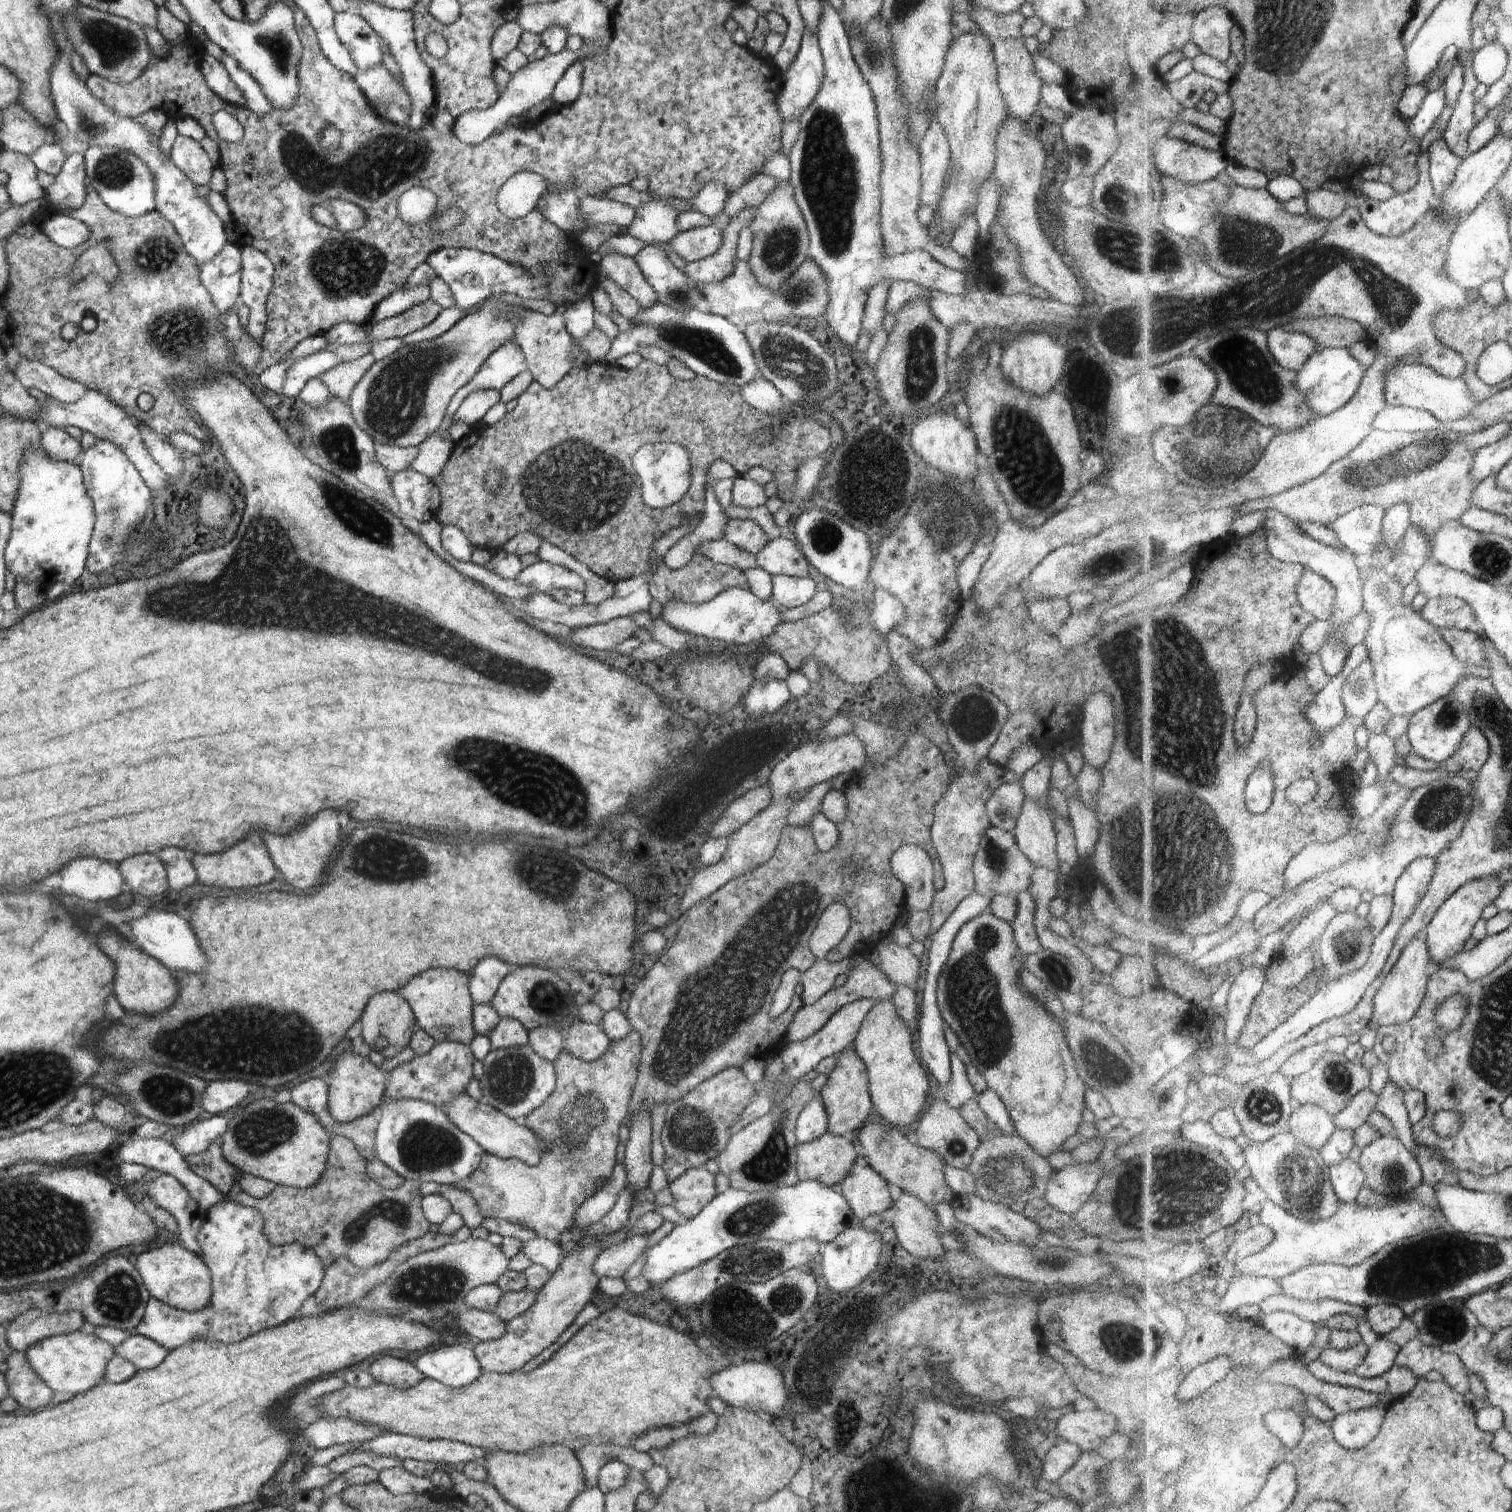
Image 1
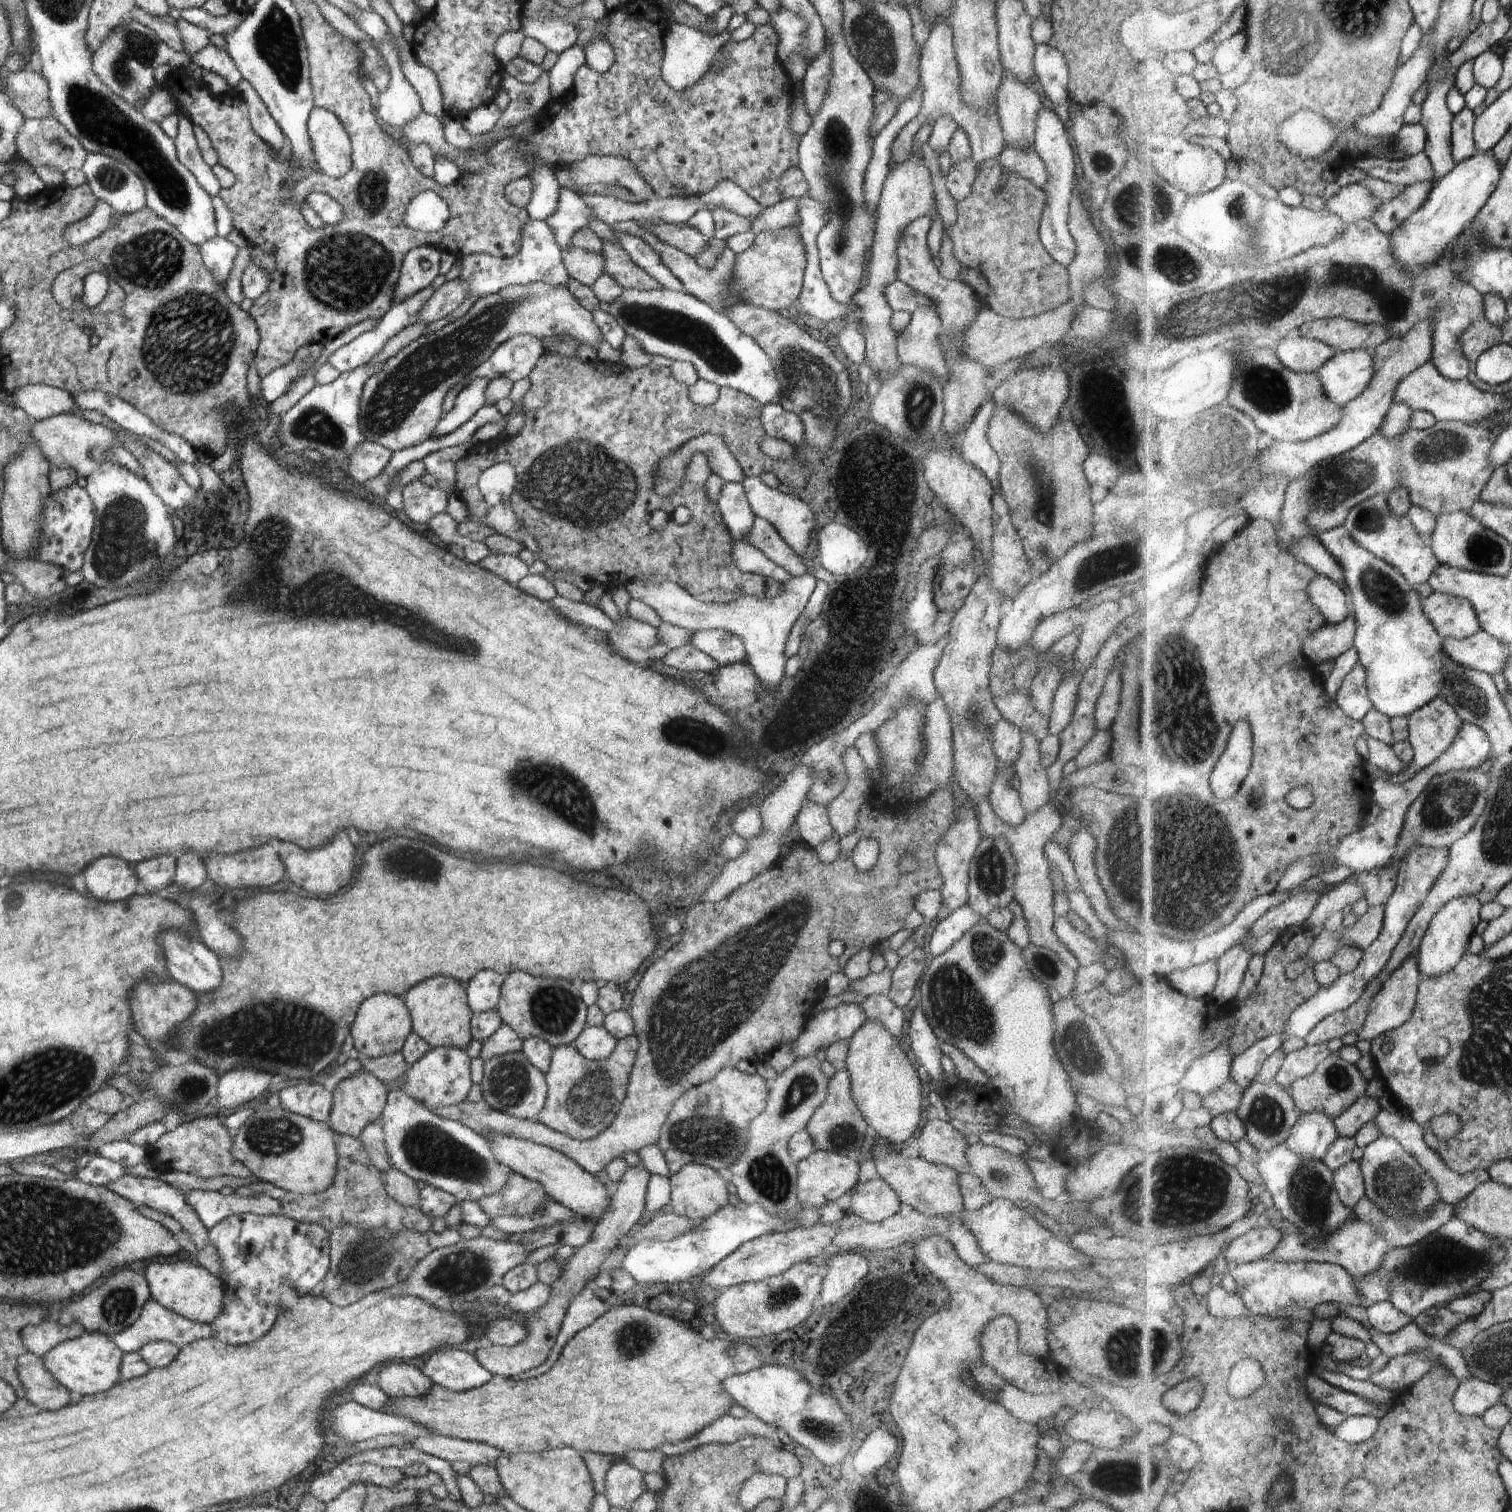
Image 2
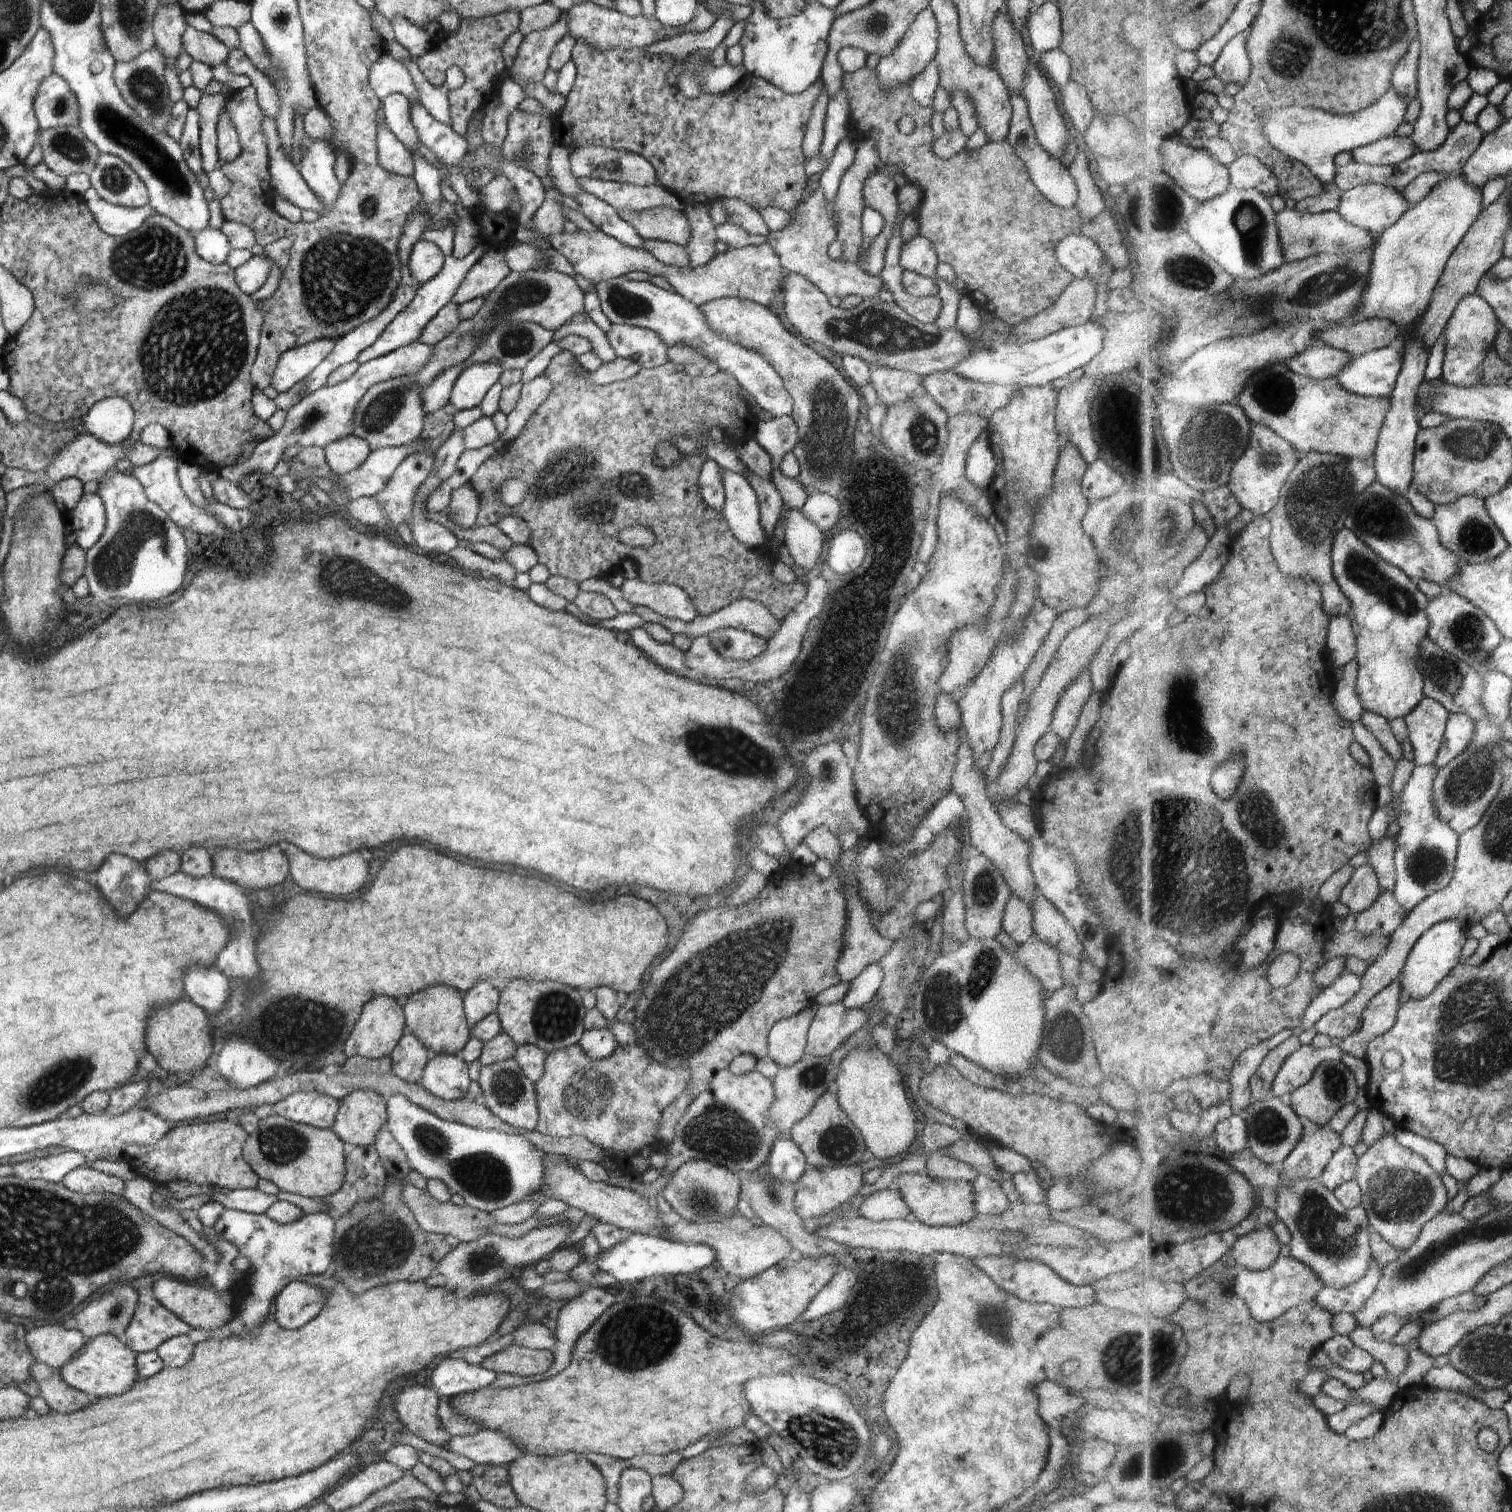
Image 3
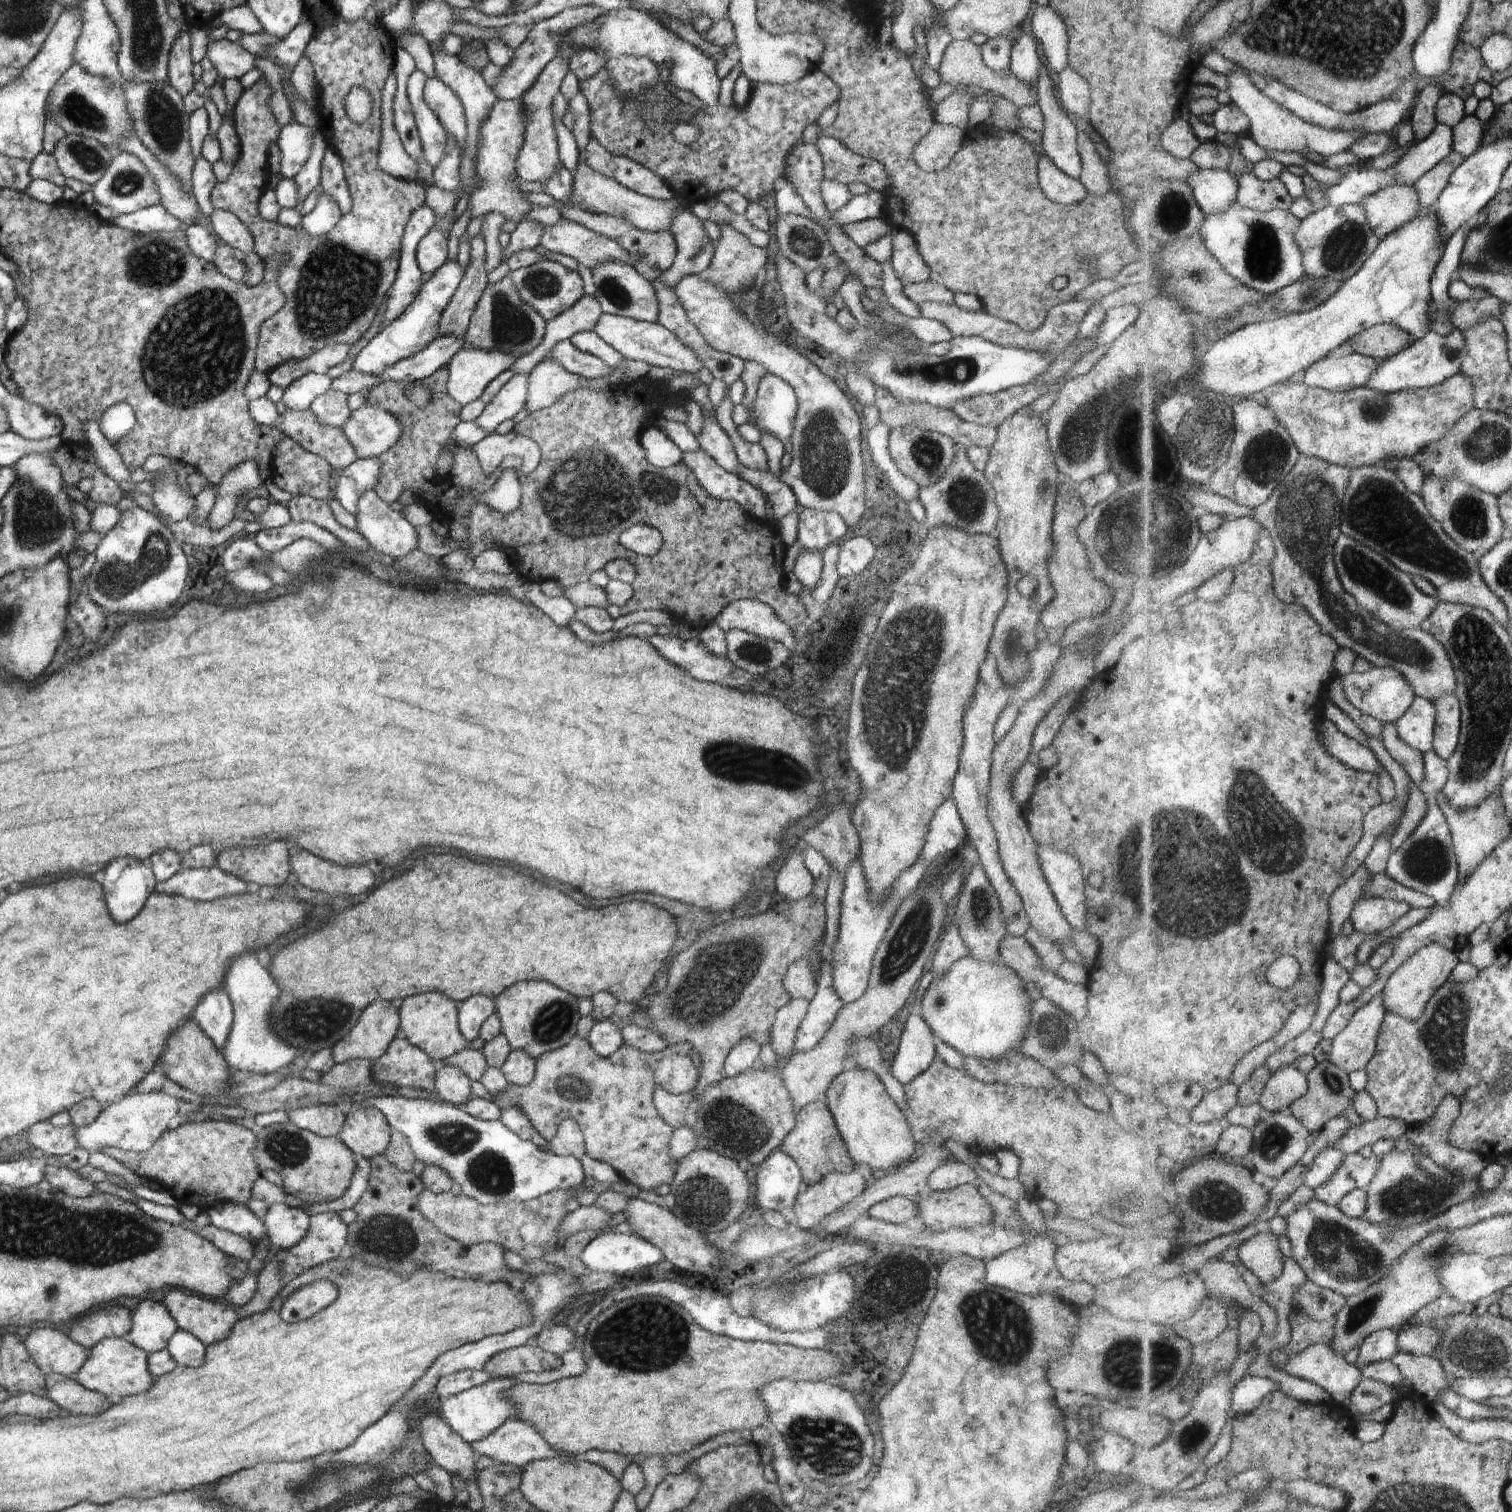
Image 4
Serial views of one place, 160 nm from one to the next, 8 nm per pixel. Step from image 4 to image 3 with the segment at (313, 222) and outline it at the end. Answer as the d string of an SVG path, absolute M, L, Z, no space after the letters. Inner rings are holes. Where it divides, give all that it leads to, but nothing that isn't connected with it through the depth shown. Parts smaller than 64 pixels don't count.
M313 139L298 168L298 173L304 178L306 185L324 206L324 215L328 215L334 208L341 188L341 183L334 174L335 159L336 155L331 144Z

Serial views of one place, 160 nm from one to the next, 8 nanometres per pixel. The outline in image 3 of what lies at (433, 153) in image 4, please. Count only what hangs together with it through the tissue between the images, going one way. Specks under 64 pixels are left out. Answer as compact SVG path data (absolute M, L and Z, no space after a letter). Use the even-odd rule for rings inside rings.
M387 51L372 64L369 75L370 88L382 101L386 96L398 93L407 99L409 104L418 104L418 92L412 90L409 76L406 76L402 63L388 56Z

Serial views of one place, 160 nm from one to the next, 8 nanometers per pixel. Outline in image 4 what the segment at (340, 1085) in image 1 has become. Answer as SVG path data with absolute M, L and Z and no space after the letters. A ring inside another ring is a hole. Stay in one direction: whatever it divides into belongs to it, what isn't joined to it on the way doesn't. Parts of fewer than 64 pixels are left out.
M365 1104L354 1107L350 1114L345 1115L338 1138L350 1151L371 1159L386 1151L393 1132L384 1114Z

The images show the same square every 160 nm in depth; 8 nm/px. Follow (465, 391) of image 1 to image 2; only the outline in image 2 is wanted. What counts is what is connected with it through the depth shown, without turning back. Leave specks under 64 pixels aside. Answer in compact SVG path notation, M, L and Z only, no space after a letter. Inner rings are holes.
M531 334L513 336L498 346L490 358L473 368L466 378L458 381L448 390L443 398L443 412L452 410L456 396L471 380L478 377L488 380L504 377L514 383L521 378L526 378L544 353L543 342L538 337Z

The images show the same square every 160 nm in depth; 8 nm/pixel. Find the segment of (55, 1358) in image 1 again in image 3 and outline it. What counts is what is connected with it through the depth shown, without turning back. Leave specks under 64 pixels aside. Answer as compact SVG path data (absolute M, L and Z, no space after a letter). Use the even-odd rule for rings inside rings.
M101 1335L76 1350L76 1354L59 1369L60 1376L68 1386L94 1396L116 1396L128 1392L136 1382L136 1353L116 1336Z

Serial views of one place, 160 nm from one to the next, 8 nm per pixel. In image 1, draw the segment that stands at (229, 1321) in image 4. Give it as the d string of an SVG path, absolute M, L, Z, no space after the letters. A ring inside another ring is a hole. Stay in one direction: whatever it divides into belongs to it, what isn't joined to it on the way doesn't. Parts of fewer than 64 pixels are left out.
M167 1242L162 1248L154 1248L149 1252L137 1254L136 1260L136 1268L143 1283L155 1299L187 1313L200 1311L209 1305L212 1287L207 1264L204 1264L198 1255L186 1250L181 1244Z

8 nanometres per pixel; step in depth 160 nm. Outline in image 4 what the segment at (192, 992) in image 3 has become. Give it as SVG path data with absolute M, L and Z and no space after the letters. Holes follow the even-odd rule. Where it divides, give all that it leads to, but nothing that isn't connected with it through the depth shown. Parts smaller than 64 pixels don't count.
M223 988L206 992L194 1008L193 1019L218 1049L226 1046L226 1038L233 1024L233 1005Z

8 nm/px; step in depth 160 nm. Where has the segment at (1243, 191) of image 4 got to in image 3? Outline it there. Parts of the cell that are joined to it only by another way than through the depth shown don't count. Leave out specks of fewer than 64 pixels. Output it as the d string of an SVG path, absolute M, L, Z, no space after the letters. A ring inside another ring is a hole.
M1241 155L1229 170L1231 183L1238 188L1258 188L1270 198L1279 194L1278 176L1257 155Z

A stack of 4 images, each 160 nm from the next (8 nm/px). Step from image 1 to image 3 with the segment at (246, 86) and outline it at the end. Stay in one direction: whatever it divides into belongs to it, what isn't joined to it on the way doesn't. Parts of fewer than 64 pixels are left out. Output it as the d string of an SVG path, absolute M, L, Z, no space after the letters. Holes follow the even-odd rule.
M264 116L262 134L268 149L270 185L273 188L273 194L286 198L302 211L312 210L322 218L324 206L320 204L318 196L306 185L295 166L284 156L286 149L280 142L280 134L272 117Z

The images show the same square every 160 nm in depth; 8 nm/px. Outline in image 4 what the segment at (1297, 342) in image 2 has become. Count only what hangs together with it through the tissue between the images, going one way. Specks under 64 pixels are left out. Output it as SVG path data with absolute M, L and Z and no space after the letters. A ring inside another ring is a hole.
M1360 353L1340 357L1326 356L1314 364L1300 381L1312 388L1324 388L1330 391L1341 392L1366 387L1366 384L1378 374L1381 360L1368 357Z

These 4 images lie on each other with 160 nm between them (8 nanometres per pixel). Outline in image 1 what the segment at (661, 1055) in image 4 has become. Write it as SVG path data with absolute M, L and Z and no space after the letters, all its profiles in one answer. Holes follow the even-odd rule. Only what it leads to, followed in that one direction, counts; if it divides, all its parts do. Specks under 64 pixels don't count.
M632 1031L622 1040L612 1041L610 1043L609 1049L600 1058L598 1058L598 1060L592 1062L581 1061L579 1058L576 1058L572 1053L569 1053L566 1050L560 1051L560 1054L553 1062L556 1075L555 1089L546 1099L546 1102L541 1104L526 1118L526 1127L528 1127L532 1132L535 1132L547 1144L547 1151L541 1155L540 1164L538 1164L537 1167L529 1167L527 1164L517 1161L516 1159L504 1160L498 1158L497 1156L489 1155L485 1152L478 1168L476 1168L476 1170L466 1180L463 1180L457 1185L452 1186L468 1191L474 1197L474 1200L477 1202L480 1214L484 1219L492 1217L495 1219L508 1220L508 1222L519 1224L529 1228L530 1230L533 1230L534 1236L560 1243L558 1240L560 1234L562 1234L565 1230L572 1231L573 1218L576 1212L576 1208L578 1208L578 1206L580 1206L588 1197L592 1196L596 1178L605 1178L607 1181L607 1178L612 1174L613 1168L615 1167L616 1148L619 1143L618 1134L620 1134L620 1130L618 1128L620 1128L620 1124L626 1120L626 1116L629 1112L629 1102L634 1090L634 1085L636 1084L638 1078L637 1074L641 1059L641 1052L642 1043L638 1031Z

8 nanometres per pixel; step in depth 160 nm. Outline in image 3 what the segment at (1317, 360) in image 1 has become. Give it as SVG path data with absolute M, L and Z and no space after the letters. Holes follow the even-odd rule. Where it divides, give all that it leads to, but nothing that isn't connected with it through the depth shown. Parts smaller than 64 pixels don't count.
M1397 345L1353 356L1354 360L1335 378L1352 394L1391 398L1403 370L1404 356Z

